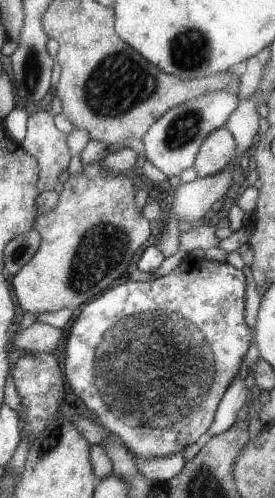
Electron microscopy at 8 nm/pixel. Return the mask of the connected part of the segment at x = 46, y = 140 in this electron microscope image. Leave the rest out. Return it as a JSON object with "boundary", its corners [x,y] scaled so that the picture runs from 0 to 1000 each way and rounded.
{"boundary":[[[167,223],[105,231],[73,293],[142,333],[131,367],[138,388],[189,382],[211,365],[211,351],[244,337],[255,321],[240,269],[200,257],[193,233]]]}

